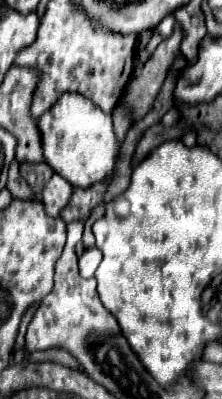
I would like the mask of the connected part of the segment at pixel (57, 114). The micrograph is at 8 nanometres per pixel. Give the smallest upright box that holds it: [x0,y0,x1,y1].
[38,94,120,188]

